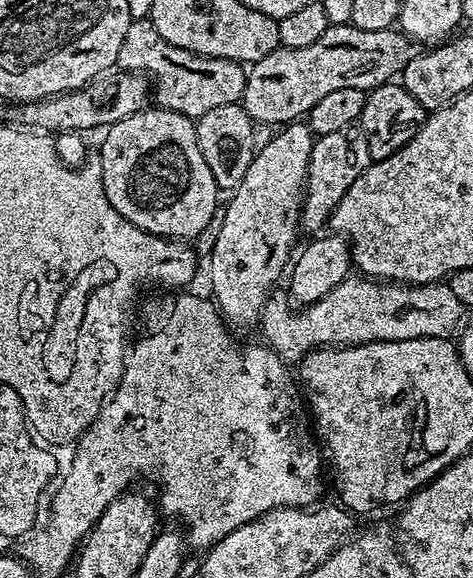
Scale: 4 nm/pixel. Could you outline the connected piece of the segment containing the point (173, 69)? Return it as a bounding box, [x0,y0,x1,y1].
[117,17,247,121]

